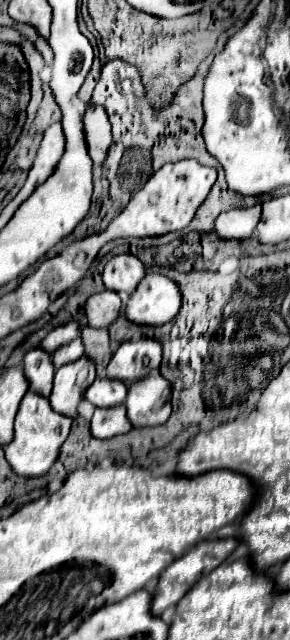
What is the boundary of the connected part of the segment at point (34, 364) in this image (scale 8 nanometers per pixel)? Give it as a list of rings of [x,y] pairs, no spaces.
[[[32,349],[24,357],[24,375],[30,383],[30,389],[40,393],[42,397],[48,397],[52,391],[52,377],[54,377],[54,365],[46,351]]]

